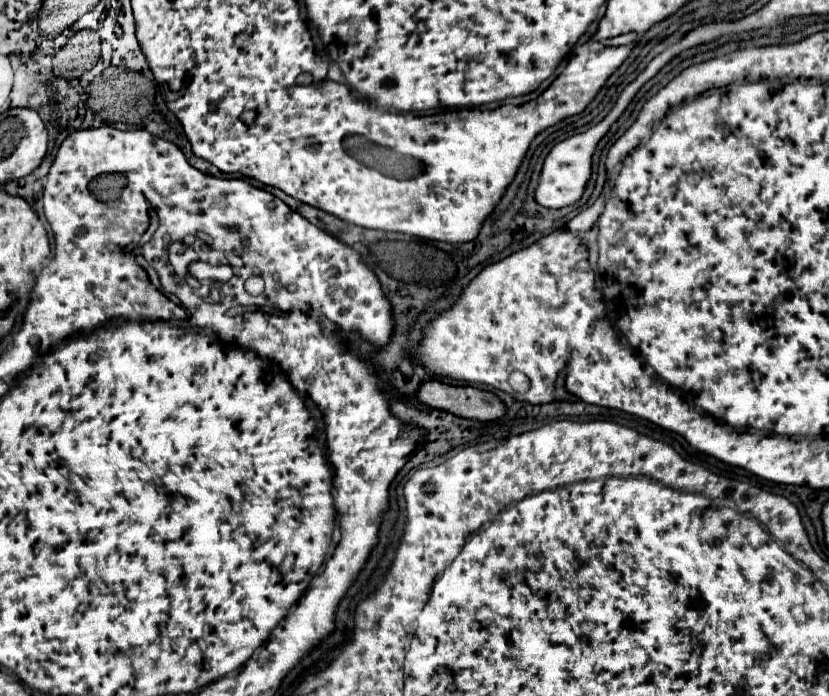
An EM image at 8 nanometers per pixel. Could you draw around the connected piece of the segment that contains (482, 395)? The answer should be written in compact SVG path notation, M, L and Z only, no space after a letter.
M439 380L421 384L415 398L429 408L445 410L471 420L497 420L505 414L505 404L493 394L471 386L451 386Z

